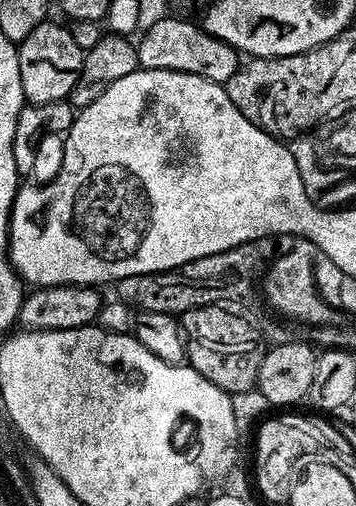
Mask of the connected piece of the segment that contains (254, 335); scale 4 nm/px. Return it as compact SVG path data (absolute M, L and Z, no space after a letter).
M228 307L192 309L182 317L185 326L192 325L192 330L186 333L187 364L198 371L198 375L233 395L255 386L256 372L266 352L266 345L260 342L259 331L244 317L247 316Z

